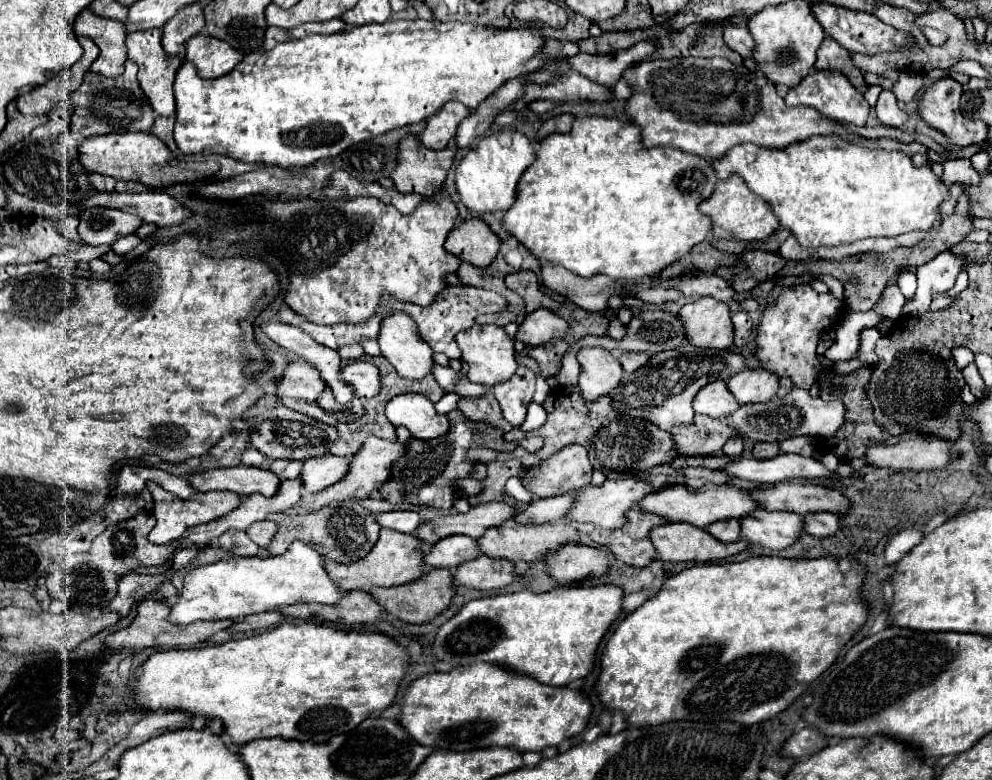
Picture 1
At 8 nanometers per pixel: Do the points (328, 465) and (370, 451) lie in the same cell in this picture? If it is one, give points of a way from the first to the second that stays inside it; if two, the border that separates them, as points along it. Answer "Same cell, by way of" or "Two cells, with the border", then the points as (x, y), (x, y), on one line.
Two cells, with the border (314, 493), (321, 492), (321, 490), (332, 486), (335, 482), (342, 480), (345, 474), (347, 474), (350, 457)

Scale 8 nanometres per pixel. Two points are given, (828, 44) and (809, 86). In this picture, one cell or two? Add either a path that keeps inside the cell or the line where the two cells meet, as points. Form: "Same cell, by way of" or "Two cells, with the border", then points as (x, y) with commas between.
Two cells, with the border (813, 70), (840, 70), (849, 78), (851, 84), (855, 85), (855, 88), (860, 89), (864, 93)

